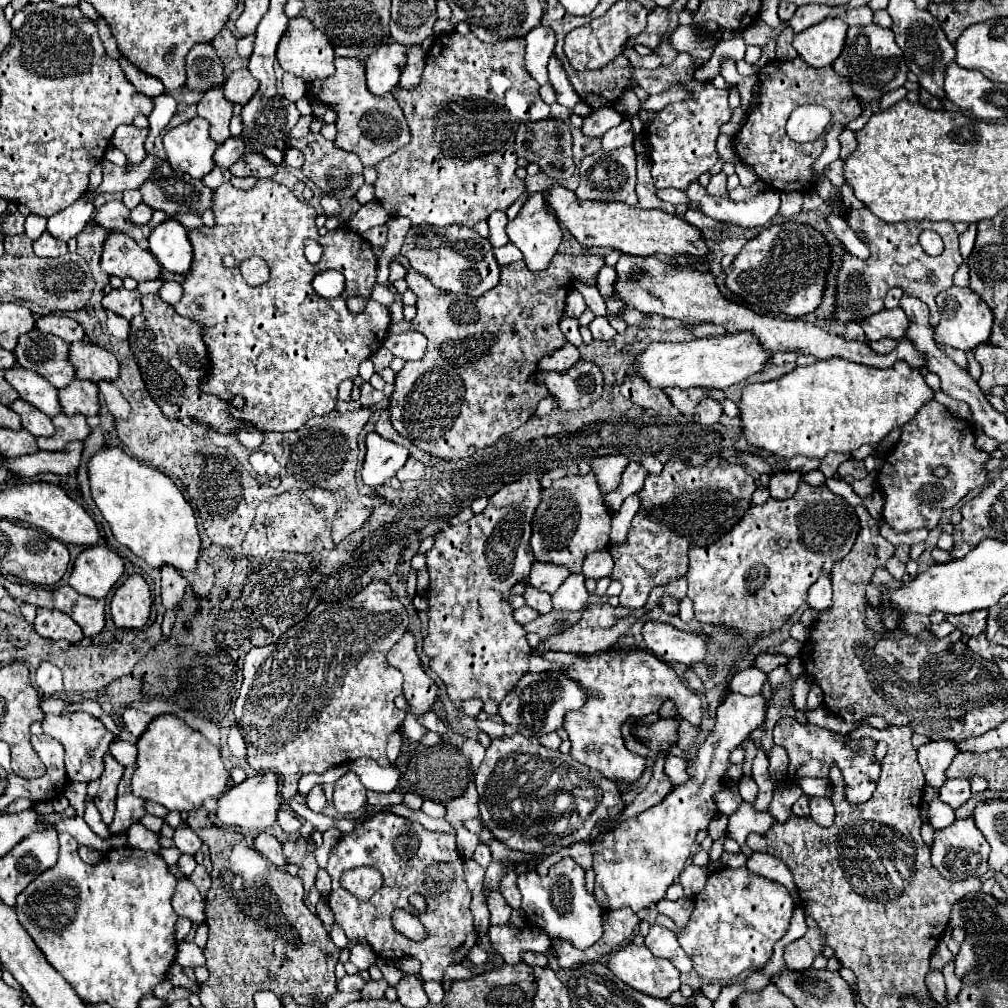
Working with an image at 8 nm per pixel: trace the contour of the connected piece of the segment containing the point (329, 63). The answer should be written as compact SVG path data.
M295 17L289 21L289 27L287 27L287 31L277 47L277 59L283 67L283 71L295 73L297 77L301 77L307 83L311 83L315 79L331 77L335 73L333 45L325 37L325 33L319 31L307 17Z

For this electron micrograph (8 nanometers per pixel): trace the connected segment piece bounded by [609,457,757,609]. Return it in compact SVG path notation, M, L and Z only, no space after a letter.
M713 457L713 463L689 467L681 459L671 459L665 463L659 475L649 475L645 479L643 489L637 493L641 499L641 507L633 517L631 529L627 533L627 541L623 545L611 545L609 553L613 555L615 567L611 579L623 585L619 595L621 605L627 609L641 609L653 587L665 585L669 579L683 577L687 573L687 551L689 547L707 547L731 531L745 511L751 507L751 495L757 489L753 477L745 467L729 463L725 457Z

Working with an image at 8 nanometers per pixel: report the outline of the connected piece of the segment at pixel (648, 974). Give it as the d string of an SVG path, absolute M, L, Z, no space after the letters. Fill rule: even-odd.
M627 943L625 947L617 949L611 959L609 959L609 969L623 981L627 983L629 987L645 993L645 995L651 995L651 997L659 997L659 999L667 999L673 991L679 989L679 971L665 959L661 957L655 957L645 945L637 947L633 943Z

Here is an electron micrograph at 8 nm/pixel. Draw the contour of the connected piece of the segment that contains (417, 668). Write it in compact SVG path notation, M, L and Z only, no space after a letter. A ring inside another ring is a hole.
M405 633L401 641L397 641L389 655L387 663L391 667L397 667L403 673L403 697L409 703L409 713L415 717L425 715L435 699L437 699L437 685L429 679L429 675L423 671L421 661L415 653L415 637L411 633Z

